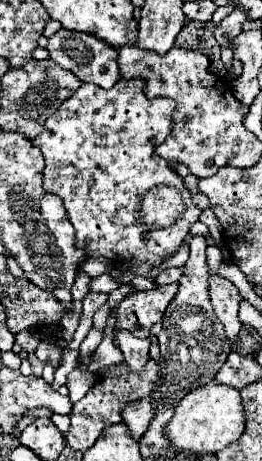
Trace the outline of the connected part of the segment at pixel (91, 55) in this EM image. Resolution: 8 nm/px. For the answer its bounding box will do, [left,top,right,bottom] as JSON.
[46,28,120,88]

